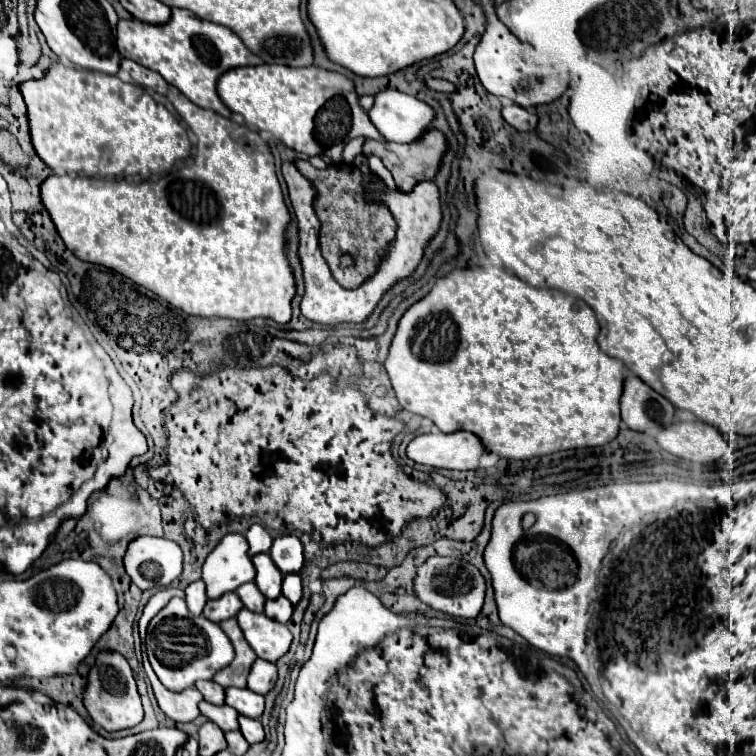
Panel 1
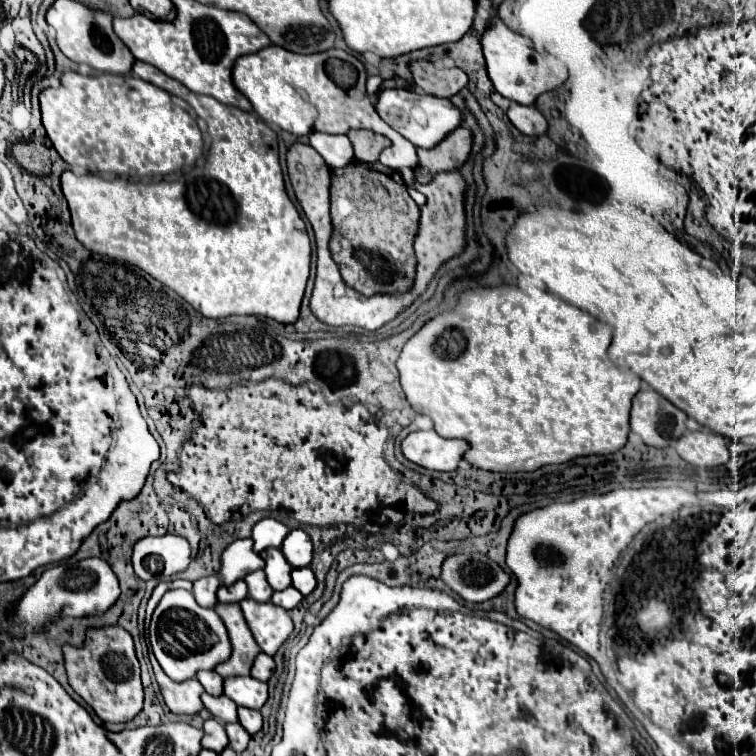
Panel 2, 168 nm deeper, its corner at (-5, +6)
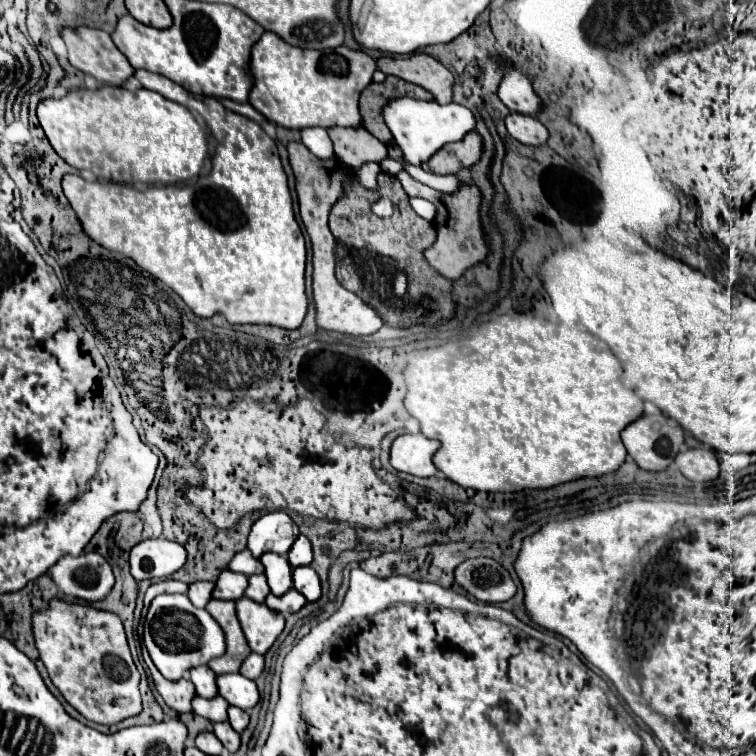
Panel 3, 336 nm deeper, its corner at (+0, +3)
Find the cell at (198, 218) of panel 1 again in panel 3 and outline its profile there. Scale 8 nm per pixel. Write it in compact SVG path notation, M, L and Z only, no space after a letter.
M136 70L134 76L144 88L180 102L204 118L210 134L218 142L212 156L212 170L194 186L150 186L146 190L114 182L86 182L80 176L66 174L62 190L86 236L106 250L132 258L142 270L170 286L200 318L224 314L230 324L274 324L288 330L298 328L308 308L304 294L306 246L294 218L292 198L276 142L254 120L224 108L216 98L192 94L172 80L148 70Z

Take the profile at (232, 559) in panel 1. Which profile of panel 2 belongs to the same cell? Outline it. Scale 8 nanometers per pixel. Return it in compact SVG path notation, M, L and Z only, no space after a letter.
M237 539L231 543L221 557L221 579L225 585L233 585L235 581L243 579L245 575L263 569L265 561L253 551L253 539Z

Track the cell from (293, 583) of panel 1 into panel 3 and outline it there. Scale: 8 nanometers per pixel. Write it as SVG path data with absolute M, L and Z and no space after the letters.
M310 566L294 568L292 580L294 580L294 588L300 590L308 602L314 602L320 598L320 580Z

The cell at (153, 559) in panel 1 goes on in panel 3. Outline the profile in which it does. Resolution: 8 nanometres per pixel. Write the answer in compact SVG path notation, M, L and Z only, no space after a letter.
M164 538L144 540L130 552L130 574L136 582L146 578L166 578L186 562L186 550L178 542Z

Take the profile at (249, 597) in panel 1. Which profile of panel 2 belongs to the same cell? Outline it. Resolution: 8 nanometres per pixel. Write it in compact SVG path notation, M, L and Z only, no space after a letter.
M253 571L253 573L249 573L249 575L245 577L245 581L247 581L247 587L249 587L249 597L251 597L251 599L261 601L261 603L265 603L265 601L271 599L273 589L271 589L271 585L267 583L263 571Z

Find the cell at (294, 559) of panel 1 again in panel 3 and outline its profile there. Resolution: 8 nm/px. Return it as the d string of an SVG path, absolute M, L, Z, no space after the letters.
M300 534L288 552L288 564L296 568L296 566L308 566L310 562L312 562L312 546L308 538Z

